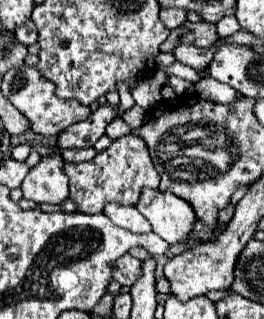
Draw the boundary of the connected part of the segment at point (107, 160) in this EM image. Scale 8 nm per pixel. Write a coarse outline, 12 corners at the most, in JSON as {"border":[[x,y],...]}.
{"border":[[113,140],[91,162],[65,162],[69,198],[83,214],[105,202],[135,206],[159,188],[147,144]]}

